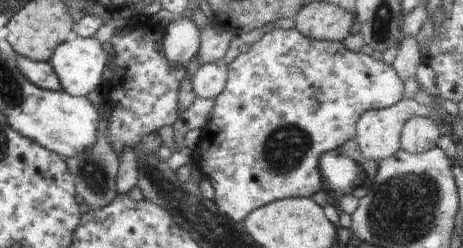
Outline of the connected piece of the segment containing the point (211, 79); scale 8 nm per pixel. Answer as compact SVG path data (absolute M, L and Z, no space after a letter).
M224 60L201 65L193 74L192 84L196 97L214 100L223 91L227 81Z

